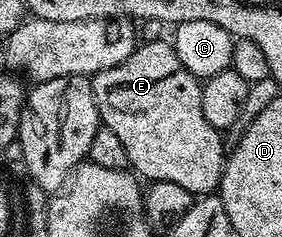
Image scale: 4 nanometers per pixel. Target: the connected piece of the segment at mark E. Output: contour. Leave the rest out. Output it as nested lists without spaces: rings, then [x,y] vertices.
[[[169,39],[139,43],[134,53],[124,62],[103,72],[95,72],[92,83],[99,121],[108,130],[112,130],[116,138],[120,138],[124,151],[128,154],[130,168],[143,181],[176,182],[179,186],[184,186],[184,190],[194,193],[195,197],[218,192],[224,163],[223,133],[208,126],[204,110],[200,106],[201,83],[197,76],[184,70],[184,62],[176,58],[176,50]]]

